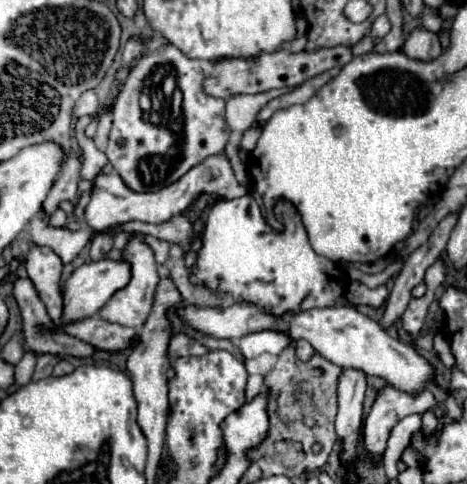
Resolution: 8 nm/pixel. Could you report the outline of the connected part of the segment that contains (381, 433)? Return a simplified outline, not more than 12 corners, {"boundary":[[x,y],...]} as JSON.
{"boundary":[[387,386],[363,426],[365,448],[385,452],[389,430],[401,418],[429,408],[443,414],[433,394]]}

